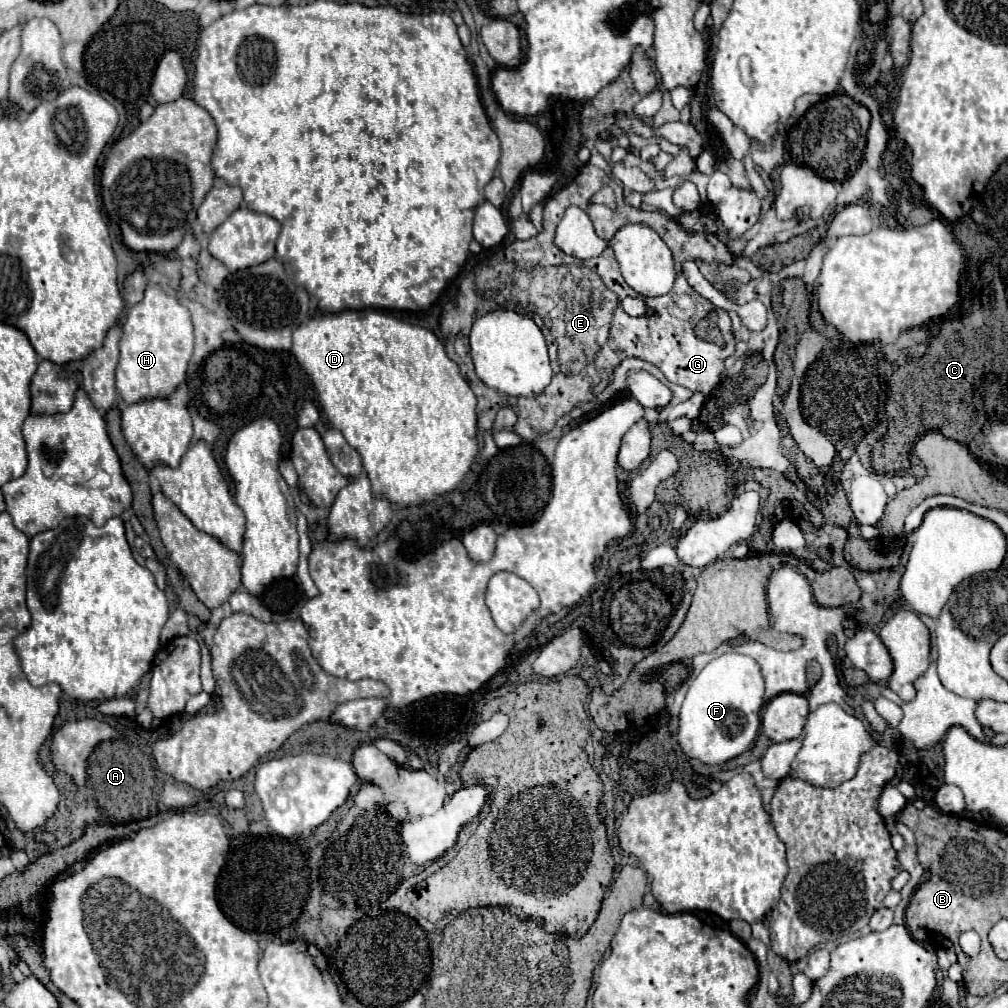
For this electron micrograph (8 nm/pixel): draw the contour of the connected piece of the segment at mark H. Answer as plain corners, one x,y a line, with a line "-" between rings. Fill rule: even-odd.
149,285
141,303
133,305
127,321
123,325
123,335
119,339
119,365
117,365
117,391
125,403
137,403
141,399
169,395
185,379
185,371
193,353
193,323
191,313
175,297
167,295
159,285

